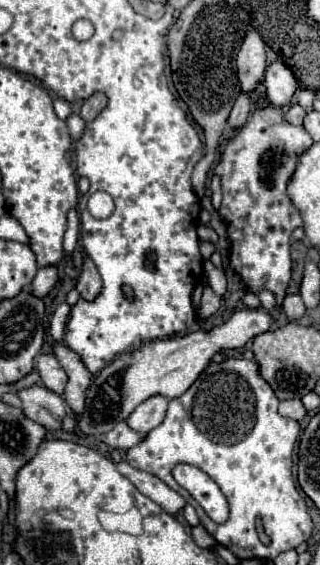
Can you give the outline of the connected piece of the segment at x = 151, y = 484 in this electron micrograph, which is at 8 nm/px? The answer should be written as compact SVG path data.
M126 461L118 463L118 471L146 497L150 497L154 503L158 503L164 511L168 511L170 515L176 515L184 505L186 501L176 493L172 491L166 483L162 483L160 479L156 479L154 475L146 473L146 471L140 471L140 469L134 469L132 465L128 465Z

